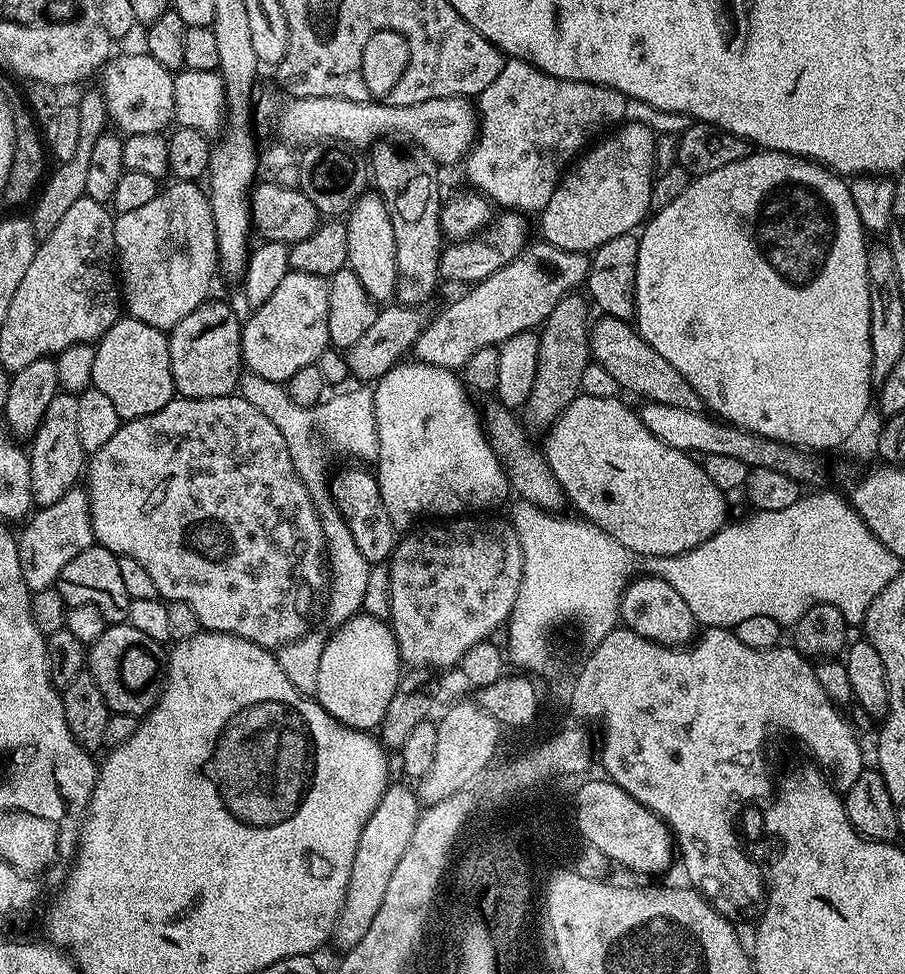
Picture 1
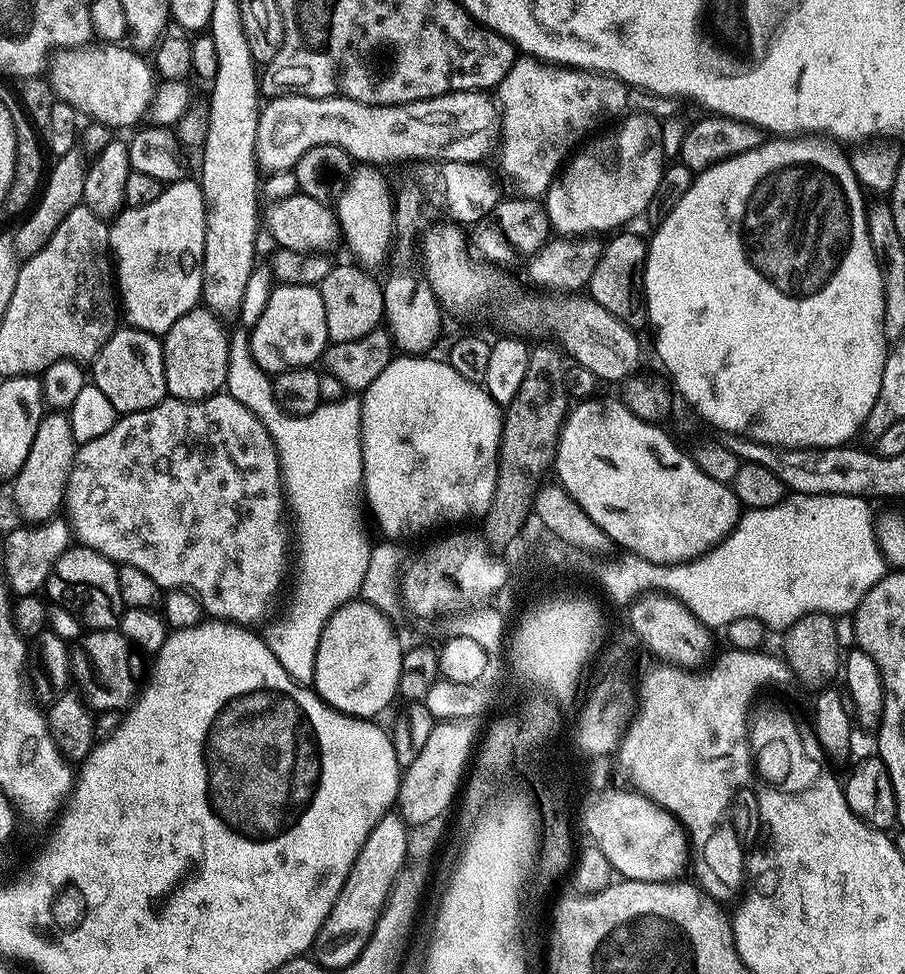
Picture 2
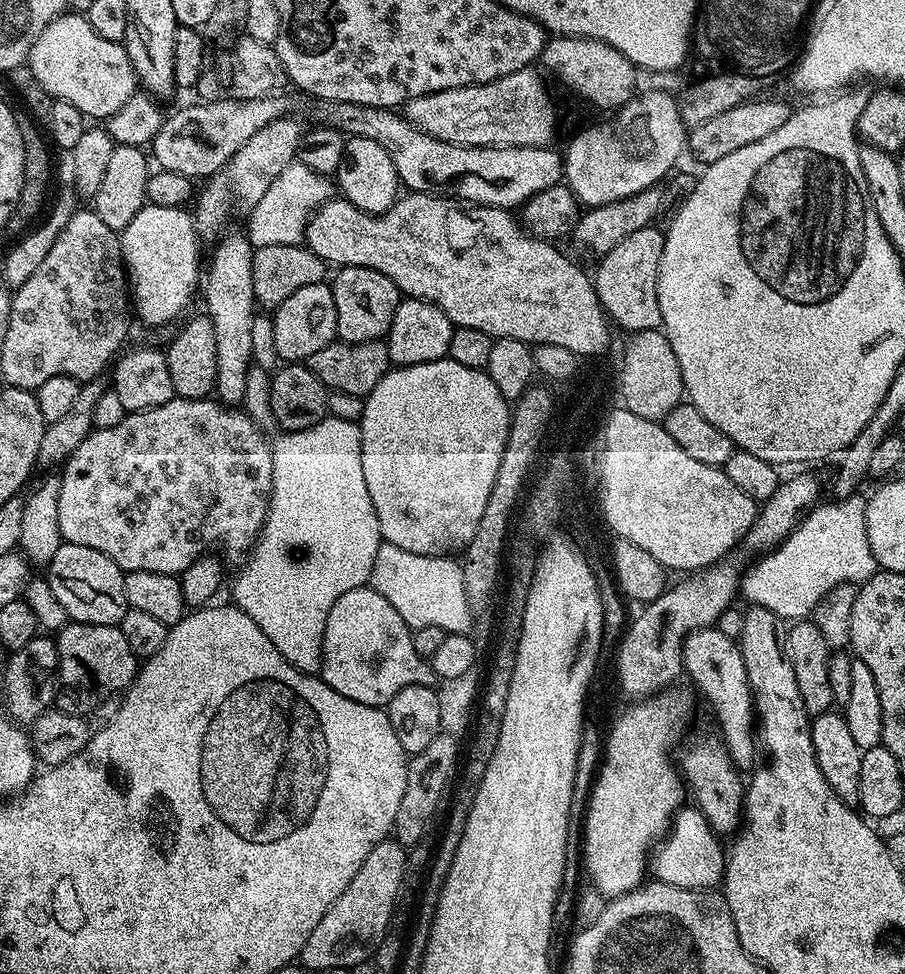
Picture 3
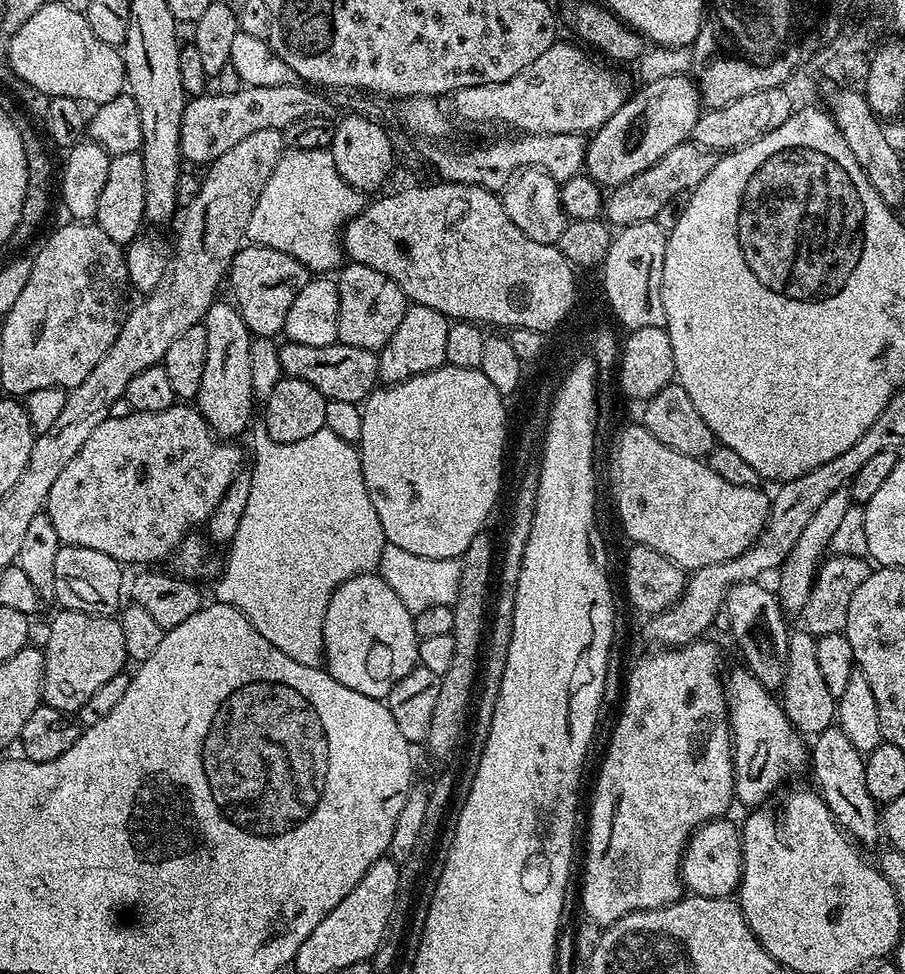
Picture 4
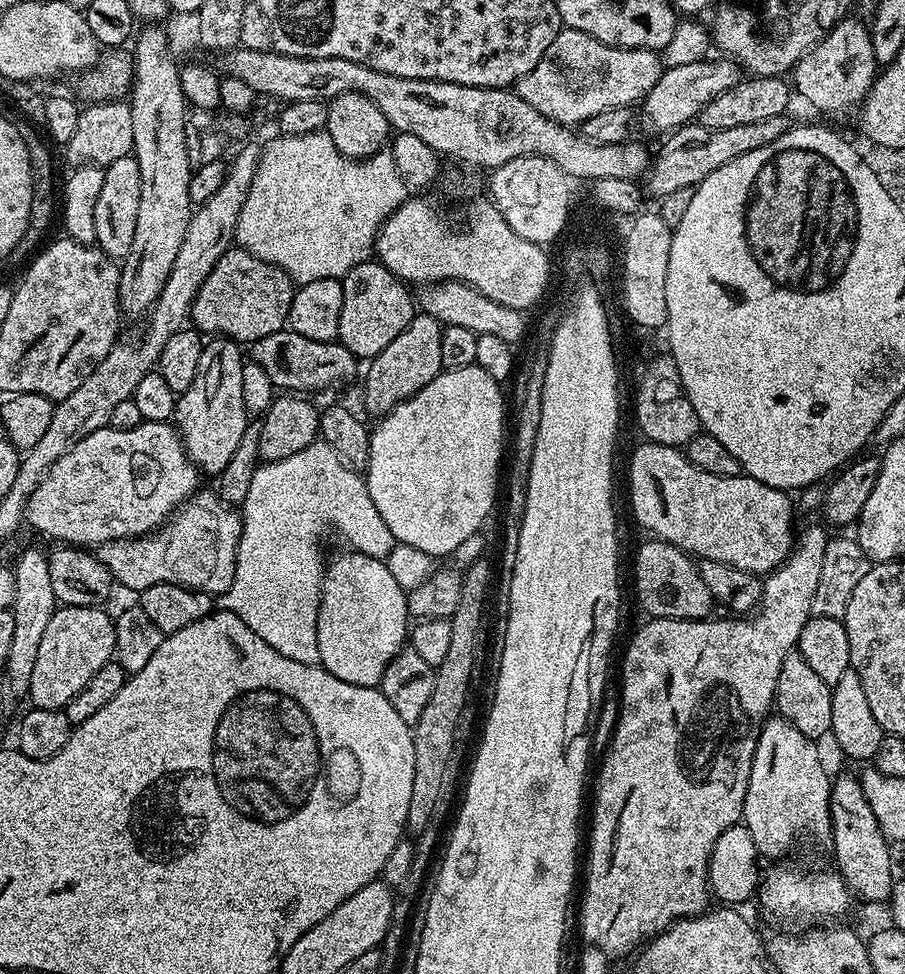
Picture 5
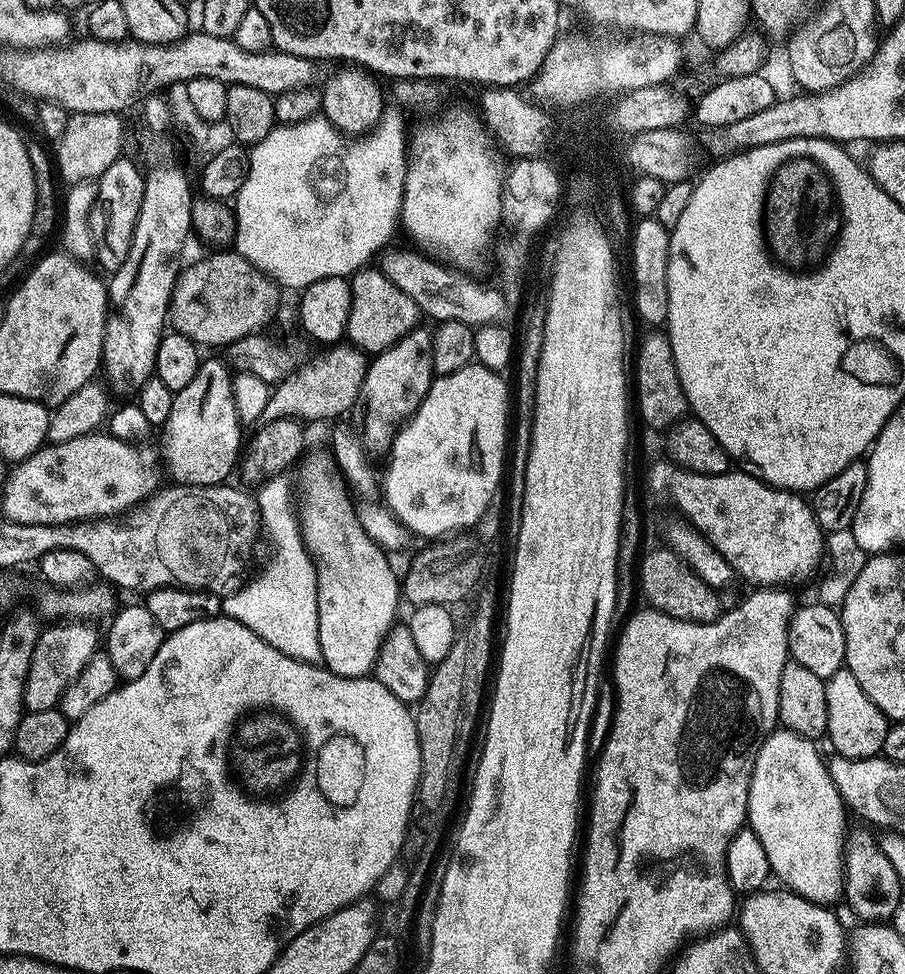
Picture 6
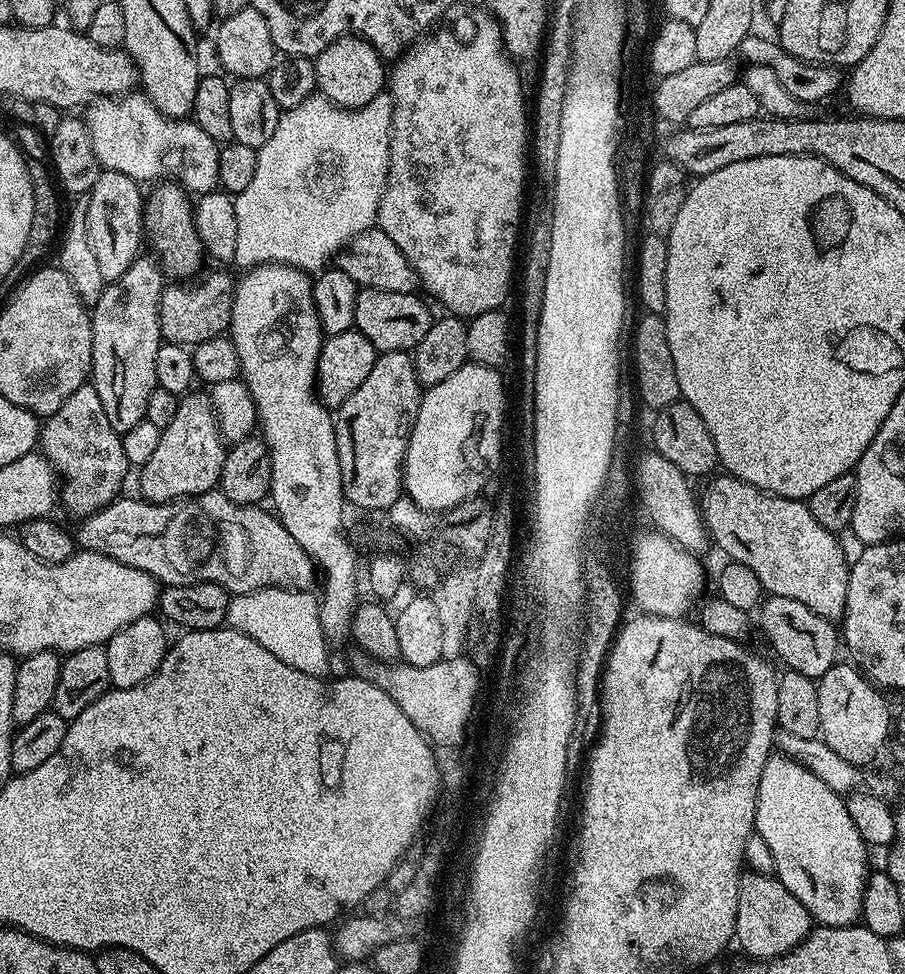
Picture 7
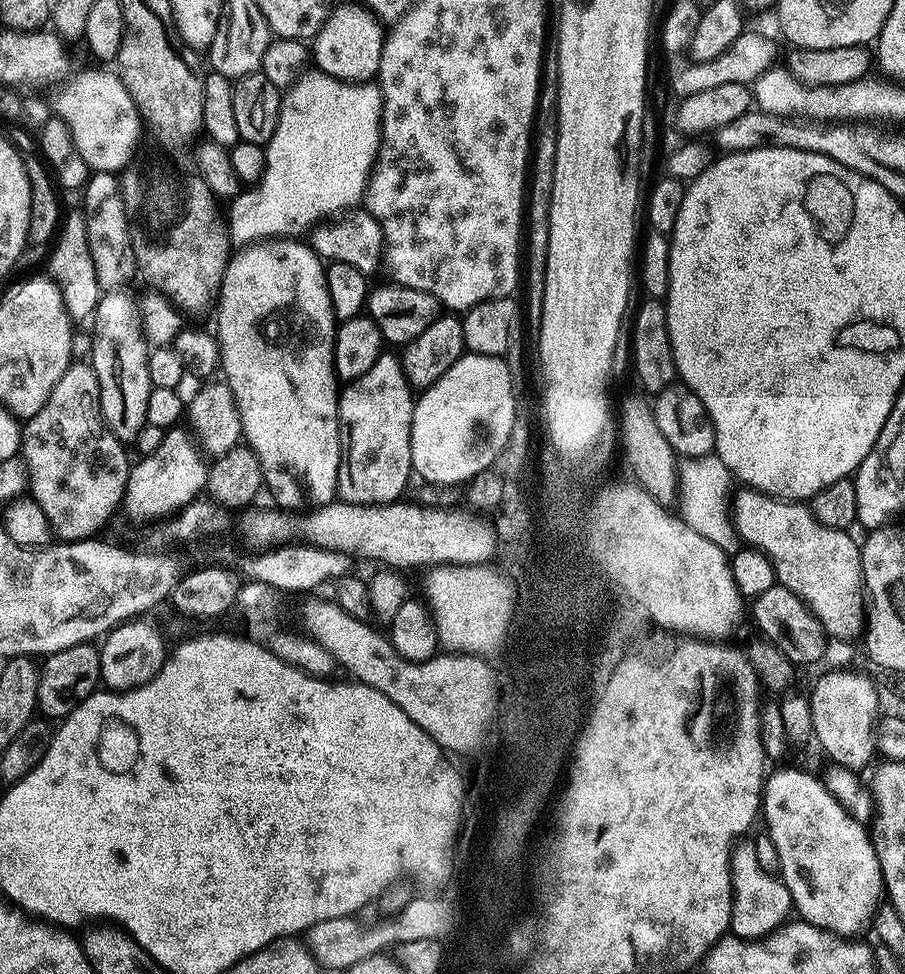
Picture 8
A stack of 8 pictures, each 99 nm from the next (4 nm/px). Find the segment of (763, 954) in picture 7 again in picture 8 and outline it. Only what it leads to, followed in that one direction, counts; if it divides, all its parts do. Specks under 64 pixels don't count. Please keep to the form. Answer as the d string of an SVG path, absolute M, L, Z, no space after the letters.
M740 838L733 843L728 858L728 866L732 875L732 926L730 932L733 936L741 936L743 940L759 940L770 935L775 928L779 928L789 919L788 912L793 911L792 895L779 875L762 870L761 864L758 862L755 839L744 839L748 838Z

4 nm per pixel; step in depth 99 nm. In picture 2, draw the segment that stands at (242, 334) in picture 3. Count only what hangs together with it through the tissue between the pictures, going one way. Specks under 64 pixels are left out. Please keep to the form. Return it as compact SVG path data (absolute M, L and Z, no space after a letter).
M221 66L216 77L211 80L212 96L208 101L208 133L202 145L204 161L200 164L198 181L204 191L205 206L205 260L204 277L201 290L202 304L221 318L235 317L242 306L246 294L246 284L250 282L252 269L257 267L256 231L262 228L262 210L260 200L262 188L256 184L256 131L262 107L260 88L256 85L256 74L252 70L228 70Z

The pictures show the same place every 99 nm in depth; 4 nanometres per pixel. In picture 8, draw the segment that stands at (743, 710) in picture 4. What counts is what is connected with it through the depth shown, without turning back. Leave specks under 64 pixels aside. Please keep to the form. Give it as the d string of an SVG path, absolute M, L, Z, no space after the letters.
M784 768L767 777L762 793L762 824L763 820L768 827L765 828L766 834L774 842L774 850L778 850L778 875L790 890L792 906L799 919L845 938L859 937L856 935L867 928L869 931L886 896L878 854L872 845L869 829L840 805L821 779L816 777L815 780L800 768Z

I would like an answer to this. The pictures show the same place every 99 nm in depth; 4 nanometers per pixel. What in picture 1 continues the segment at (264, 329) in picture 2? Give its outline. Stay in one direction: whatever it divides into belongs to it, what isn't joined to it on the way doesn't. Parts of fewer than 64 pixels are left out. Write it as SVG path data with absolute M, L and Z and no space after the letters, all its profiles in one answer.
M290 270L286 278L282 278L278 290L262 306L251 313L249 320L245 319L240 334L240 351L243 363L249 373L261 376L267 380L287 382L302 366L317 363L320 356L330 348L328 338L328 280L316 276L312 272Z

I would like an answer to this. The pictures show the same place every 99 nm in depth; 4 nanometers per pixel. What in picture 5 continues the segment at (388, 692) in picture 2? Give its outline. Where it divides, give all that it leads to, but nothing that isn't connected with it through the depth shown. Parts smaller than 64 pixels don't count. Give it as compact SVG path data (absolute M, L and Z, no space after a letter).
M347 550L327 561L324 584L320 587L320 609L318 610L318 654L320 664L334 678L350 682L354 686L375 688L381 683L383 672L395 656L405 647L410 636L408 597L405 589L394 580L387 563L381 557L368 556L364 552Z

